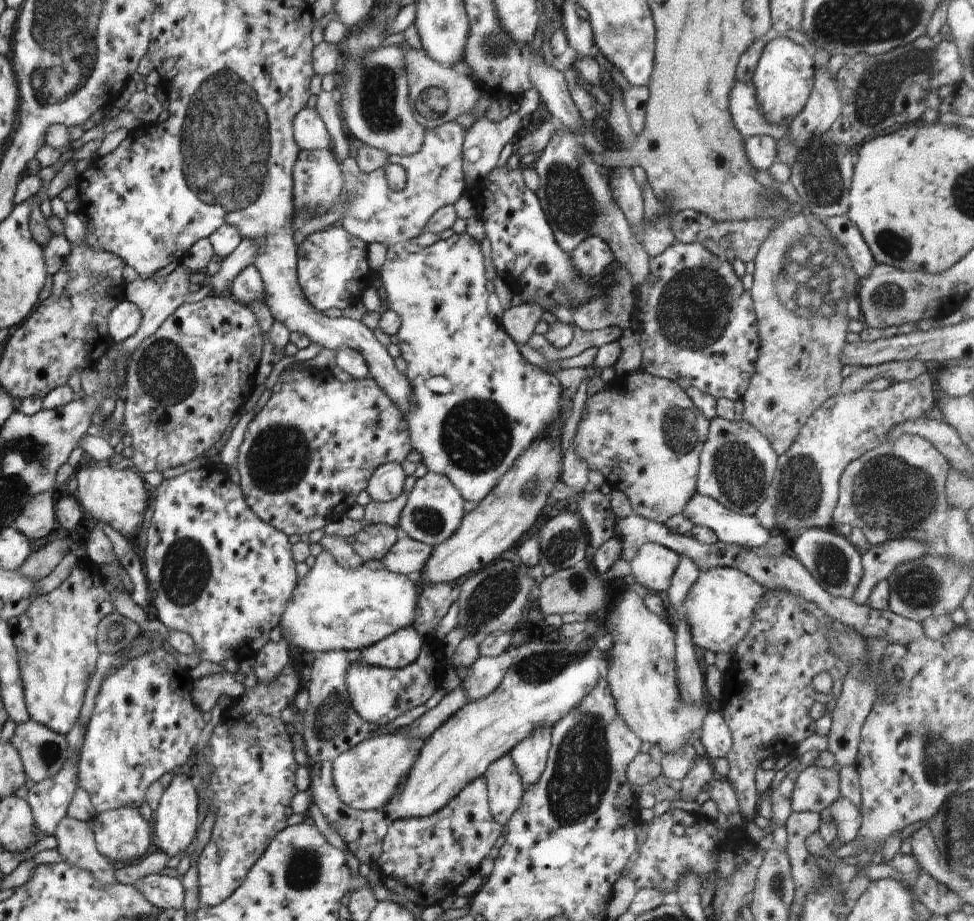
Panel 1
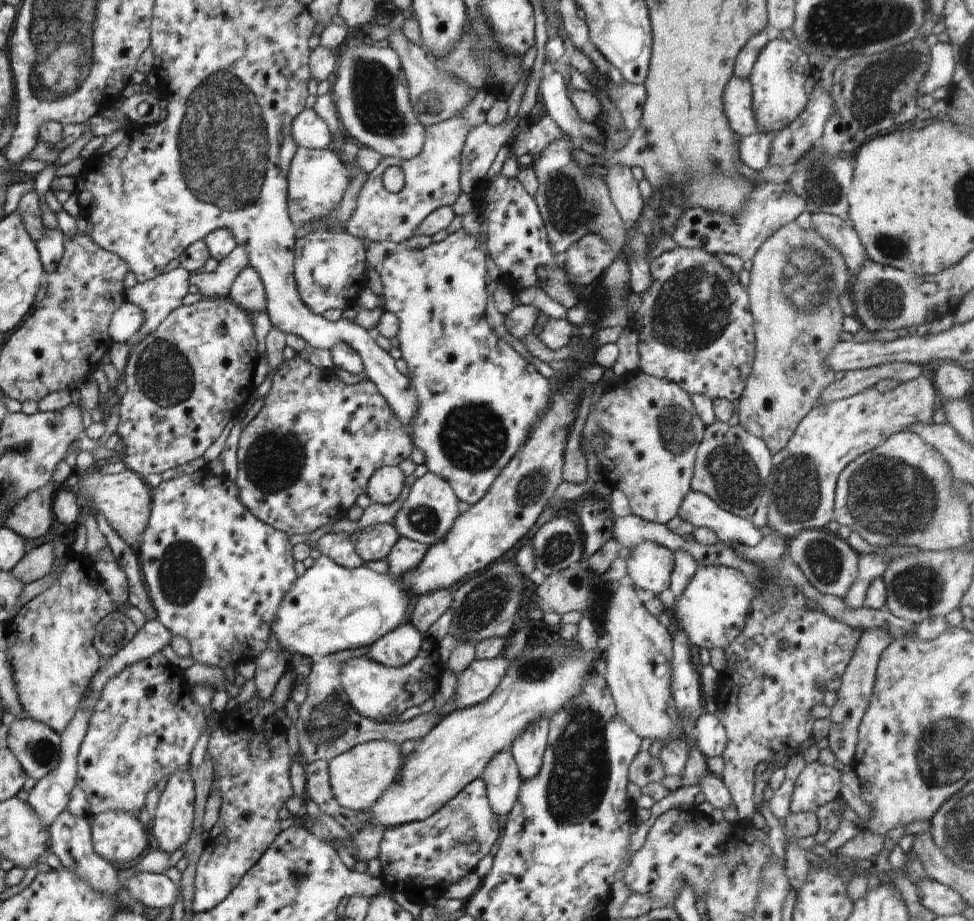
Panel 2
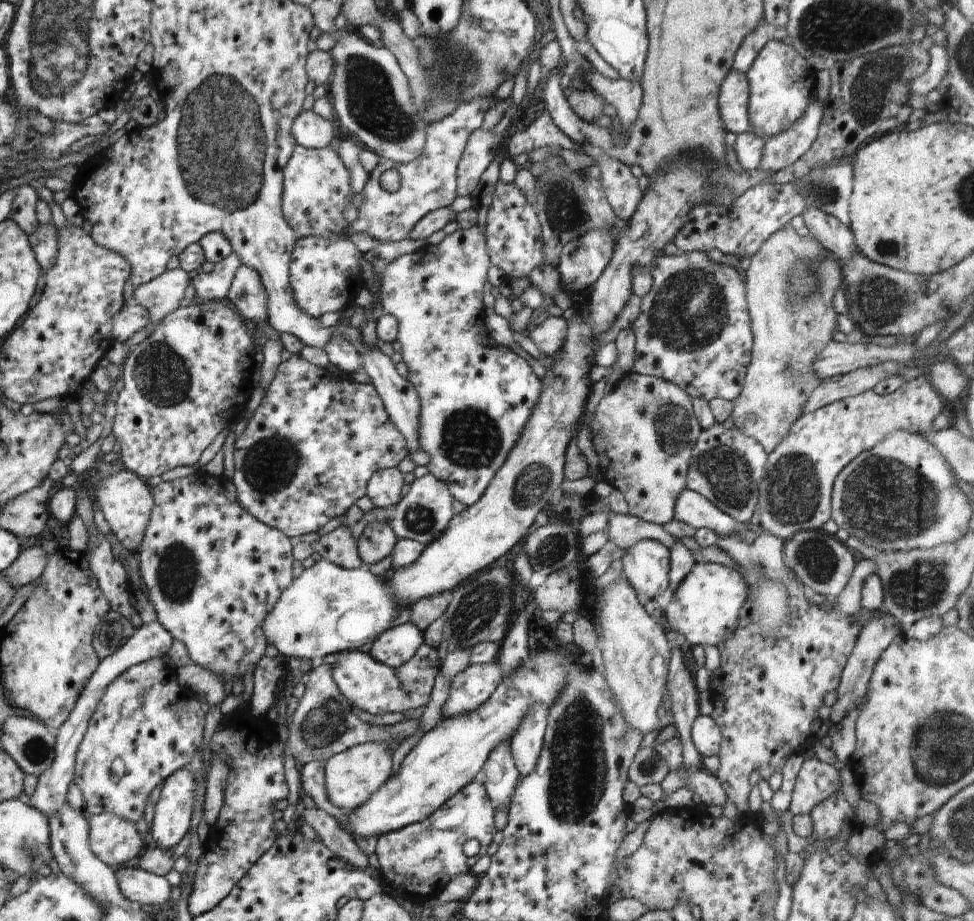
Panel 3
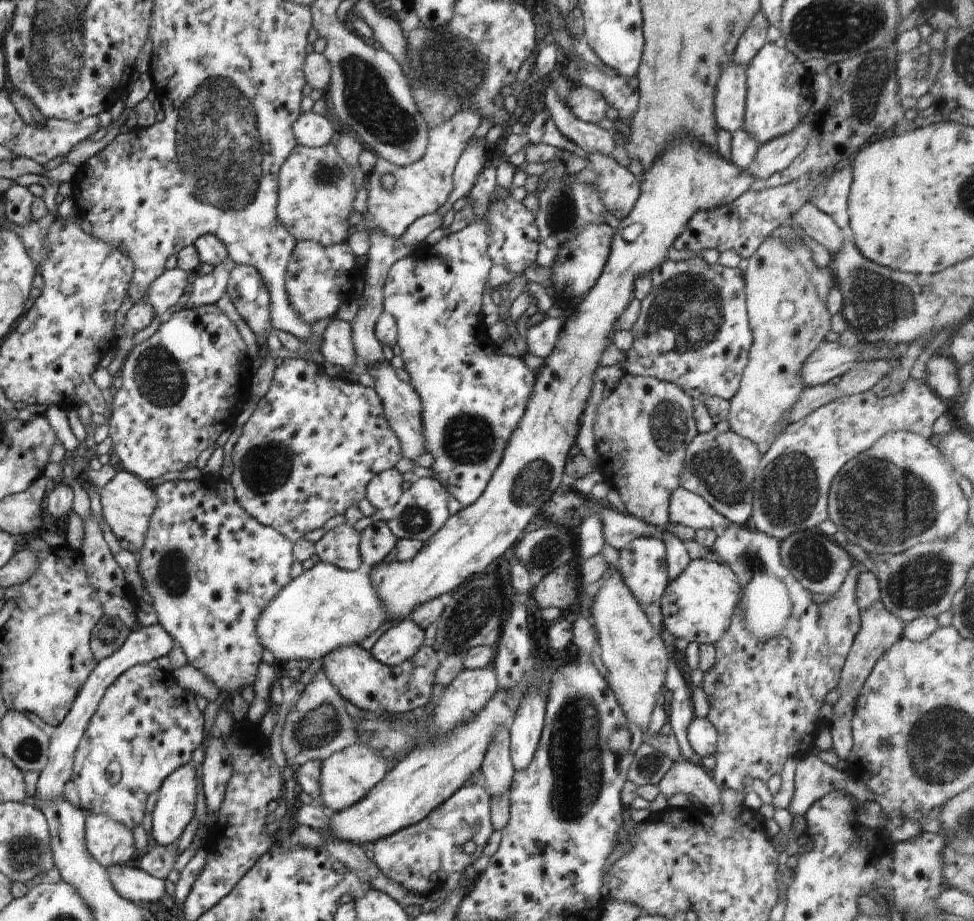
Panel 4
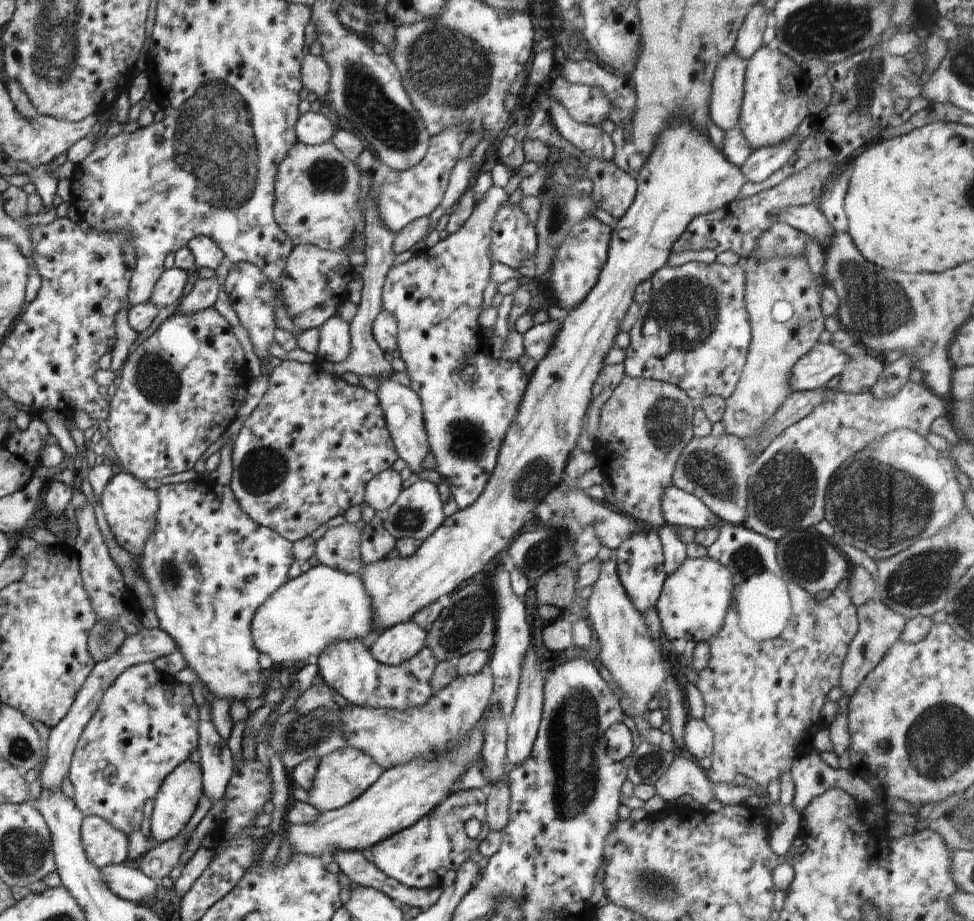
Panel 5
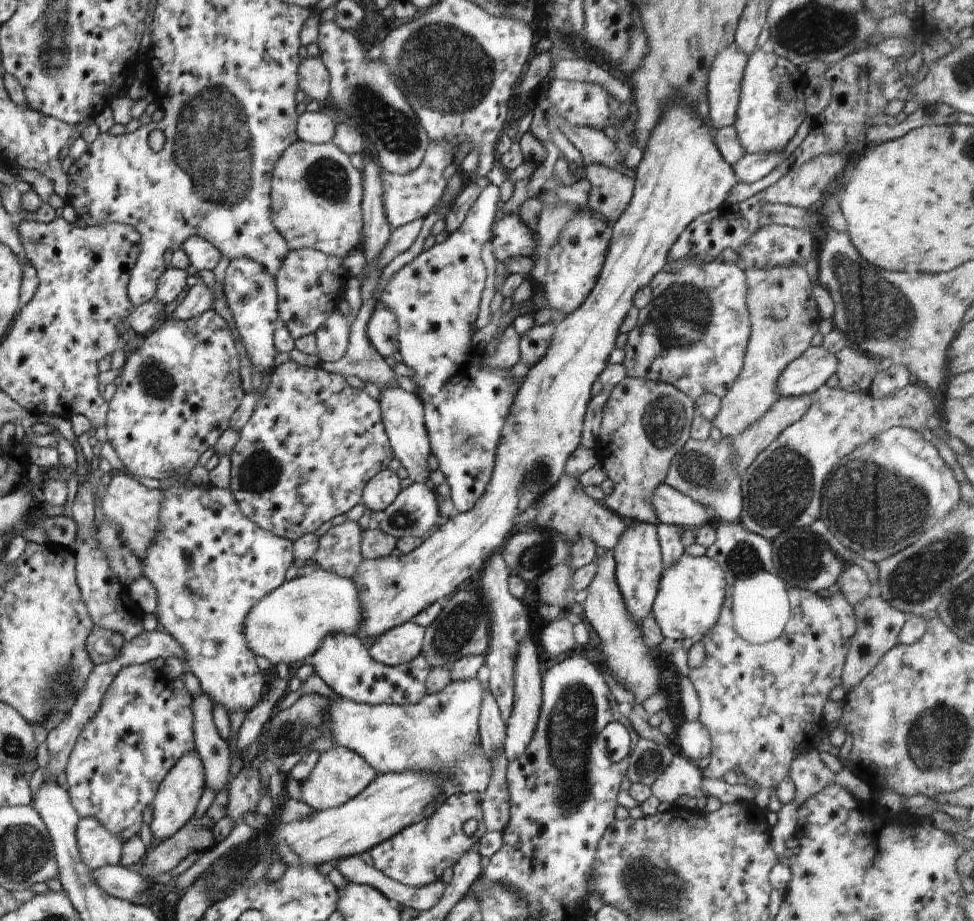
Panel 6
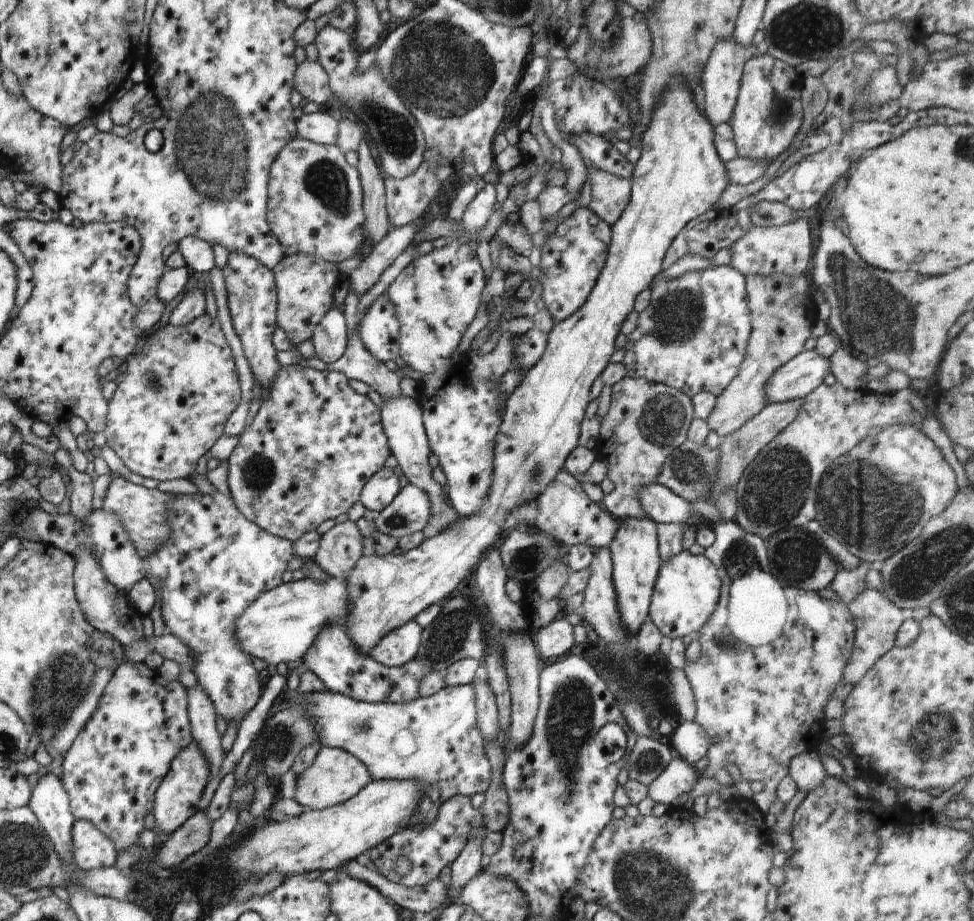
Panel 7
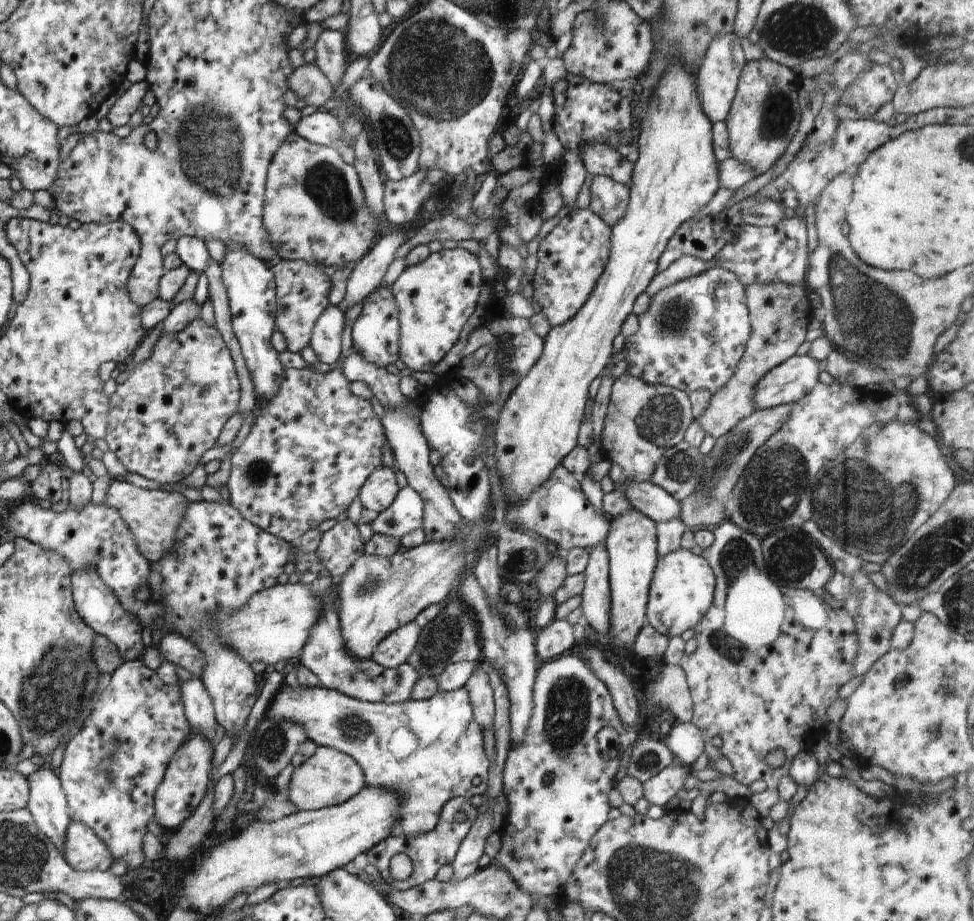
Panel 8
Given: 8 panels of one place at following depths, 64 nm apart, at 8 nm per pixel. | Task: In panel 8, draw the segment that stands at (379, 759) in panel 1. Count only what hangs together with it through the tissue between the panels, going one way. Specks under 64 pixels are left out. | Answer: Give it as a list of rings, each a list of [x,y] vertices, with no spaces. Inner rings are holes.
[[[318,747],[308,760],[294,769],[286,800],[290,801],[296,810],[313,811],[342,804],[356,796],[365,786],[364,773],[351,756],[330,747]]]

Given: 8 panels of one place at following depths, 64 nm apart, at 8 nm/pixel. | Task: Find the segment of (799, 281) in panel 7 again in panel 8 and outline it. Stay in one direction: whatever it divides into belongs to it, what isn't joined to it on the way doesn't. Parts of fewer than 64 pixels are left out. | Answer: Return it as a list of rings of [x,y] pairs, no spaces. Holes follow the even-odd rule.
[[[781,281],[768,284],[754,283],[745,288],[745,293],[752,329],[745,351],[734,374],[711,396],[706,410],[695,418],[705,434],[710,434],[715,439],[725,435],[740,420],[756,410],[753,405],[756,383],[774,367],[796,355],[796,350],[805,341],[807,326],[813,318],[813,309],[803,284],[787,285]]]

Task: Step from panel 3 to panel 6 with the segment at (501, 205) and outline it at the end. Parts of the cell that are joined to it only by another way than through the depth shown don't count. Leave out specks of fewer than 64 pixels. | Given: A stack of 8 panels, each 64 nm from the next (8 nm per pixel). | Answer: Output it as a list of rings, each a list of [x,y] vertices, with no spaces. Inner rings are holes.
[[[506,213],[492,226],[490,241],[498,263],[504,263],[508,258],[533,258],[536,240],[535,232],[524,224],[519,213]]]

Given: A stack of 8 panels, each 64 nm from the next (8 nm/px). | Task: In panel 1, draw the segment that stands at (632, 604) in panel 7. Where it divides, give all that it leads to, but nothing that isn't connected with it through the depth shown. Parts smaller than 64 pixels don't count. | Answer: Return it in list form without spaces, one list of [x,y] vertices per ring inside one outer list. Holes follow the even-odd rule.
[[[643,544],[630,561],[631,574],[636,582],[650,592],[666,592],[679,563],[680,555],[664,545]]]

